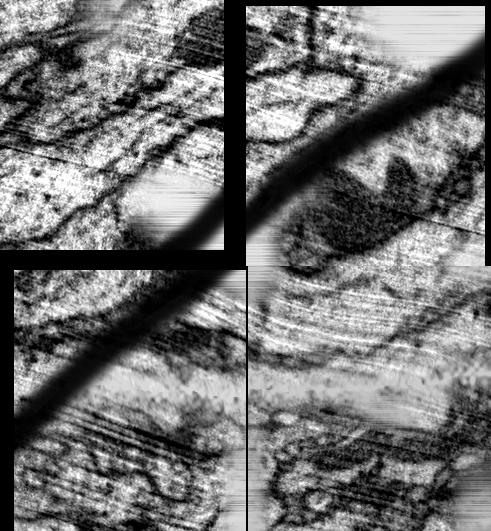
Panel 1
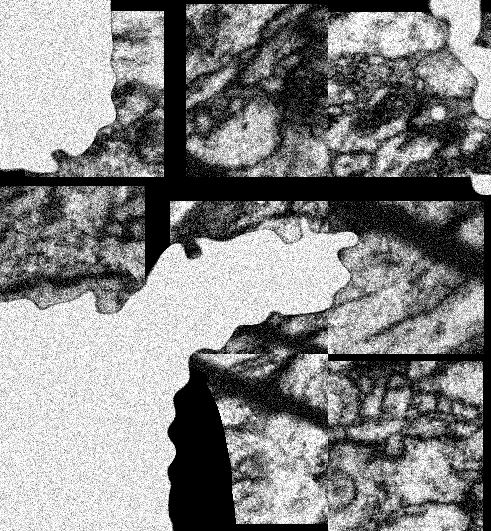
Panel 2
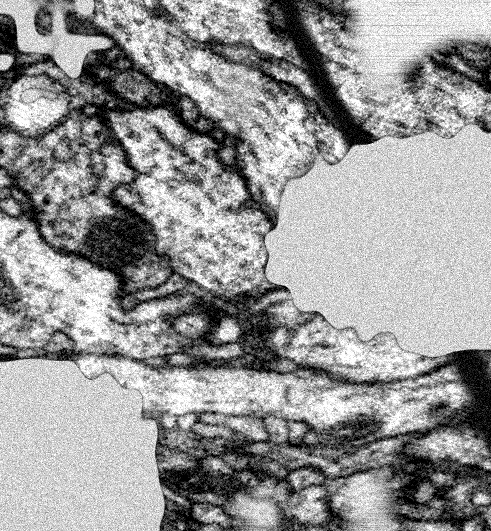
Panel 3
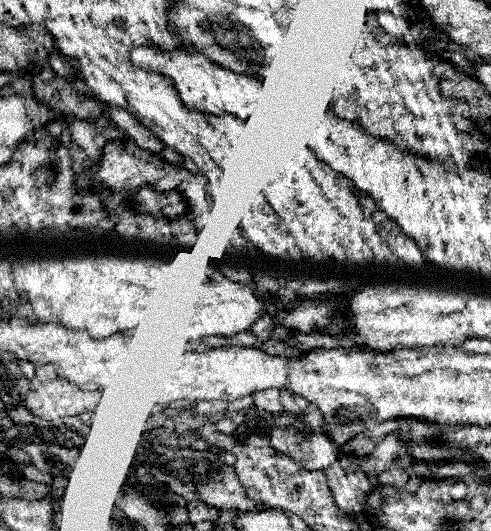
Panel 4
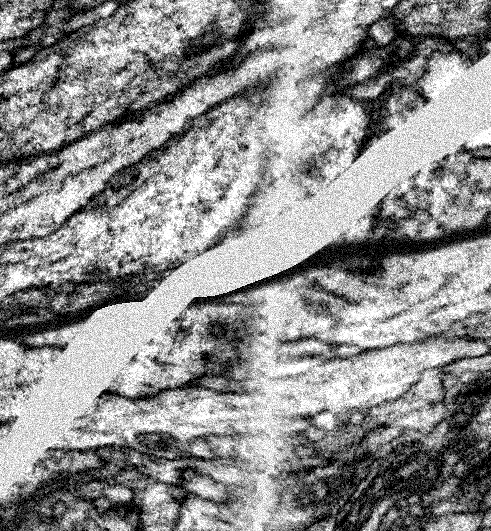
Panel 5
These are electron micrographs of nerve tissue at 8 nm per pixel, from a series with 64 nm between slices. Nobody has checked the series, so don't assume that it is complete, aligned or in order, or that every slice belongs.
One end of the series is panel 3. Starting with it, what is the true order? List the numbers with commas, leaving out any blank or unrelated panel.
3, 5, 4, 1, 2

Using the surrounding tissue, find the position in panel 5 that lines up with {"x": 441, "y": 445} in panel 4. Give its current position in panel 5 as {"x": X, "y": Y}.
{"x": 77, "y": 463}

